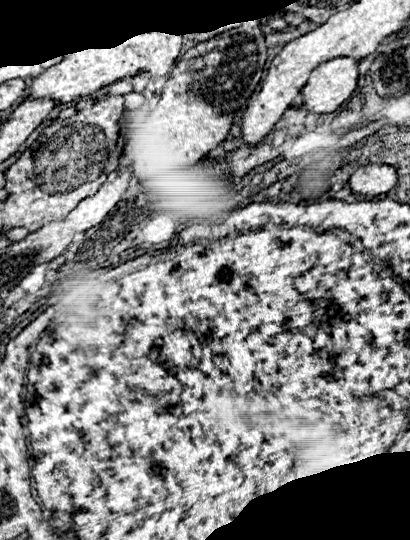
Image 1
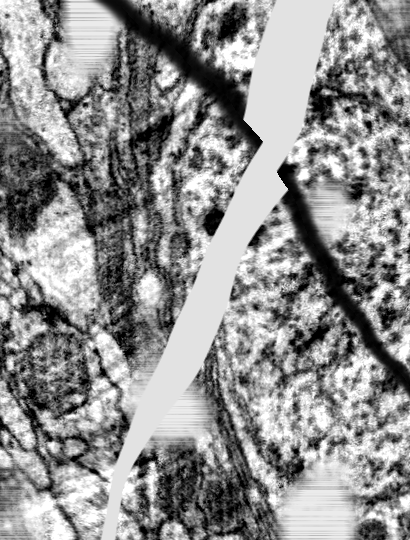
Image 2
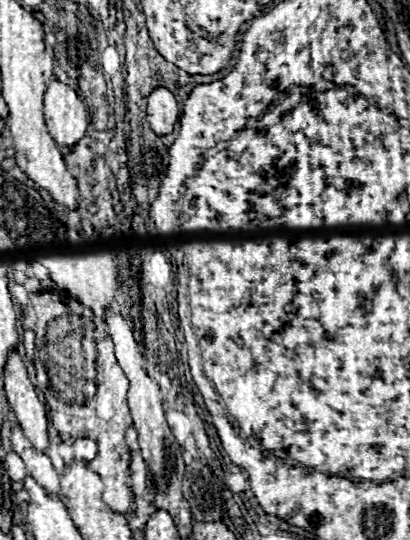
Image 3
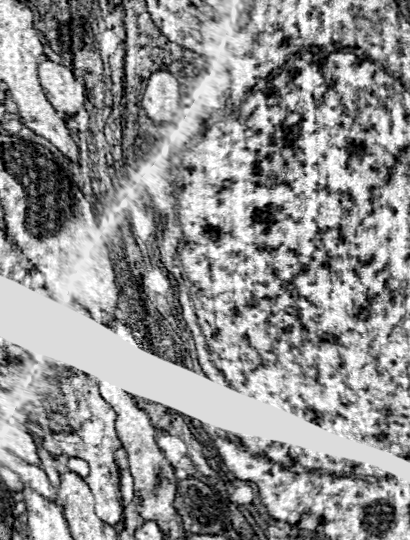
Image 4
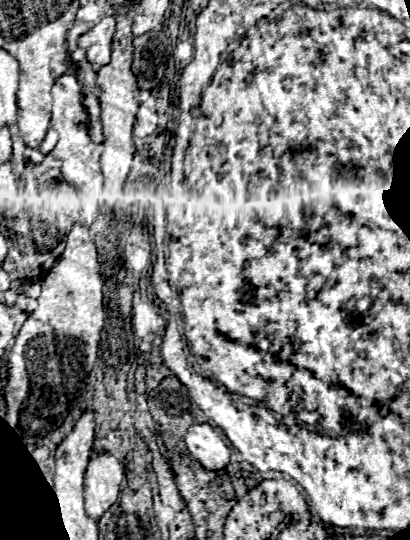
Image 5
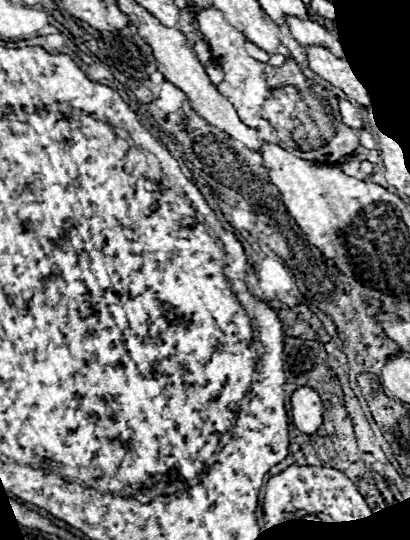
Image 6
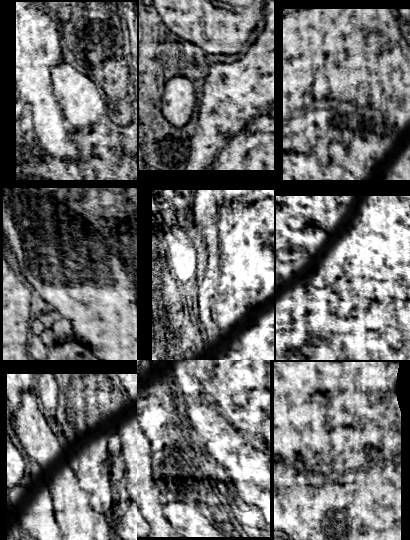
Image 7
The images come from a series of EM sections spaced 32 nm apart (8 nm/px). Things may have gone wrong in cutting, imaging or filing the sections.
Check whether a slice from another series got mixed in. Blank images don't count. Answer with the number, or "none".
none

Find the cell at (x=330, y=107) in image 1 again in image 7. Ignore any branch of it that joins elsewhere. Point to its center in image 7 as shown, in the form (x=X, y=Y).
(x=78, y=97)

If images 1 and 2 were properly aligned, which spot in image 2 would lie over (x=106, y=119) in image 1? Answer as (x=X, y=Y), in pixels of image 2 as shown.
(x=28, y=330)

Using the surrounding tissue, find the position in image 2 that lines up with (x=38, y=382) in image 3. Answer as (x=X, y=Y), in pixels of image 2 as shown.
(x=19, y=394)

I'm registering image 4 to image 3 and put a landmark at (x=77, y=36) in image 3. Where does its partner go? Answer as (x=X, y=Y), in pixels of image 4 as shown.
(x=70, y=22)

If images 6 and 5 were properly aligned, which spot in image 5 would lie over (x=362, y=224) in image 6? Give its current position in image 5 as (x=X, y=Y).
(x=58, y=340)

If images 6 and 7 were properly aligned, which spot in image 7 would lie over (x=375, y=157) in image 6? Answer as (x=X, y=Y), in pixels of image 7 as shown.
(x=35, y=325)

